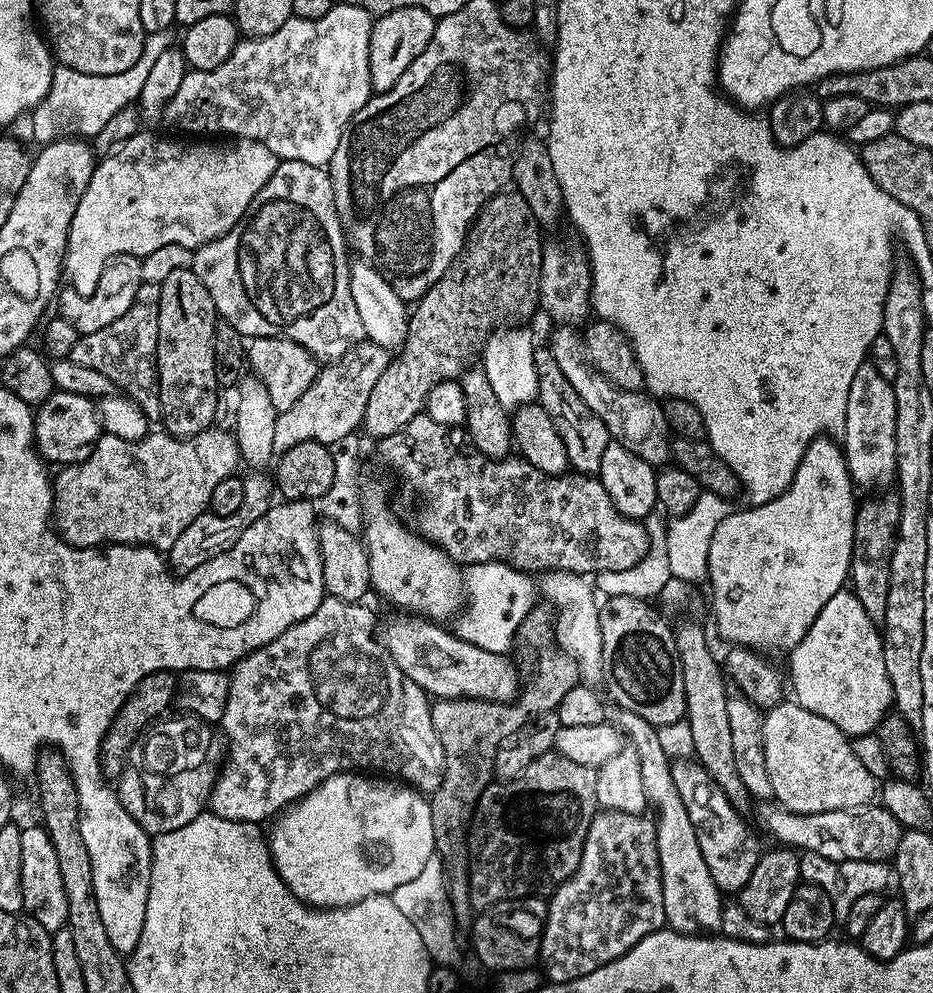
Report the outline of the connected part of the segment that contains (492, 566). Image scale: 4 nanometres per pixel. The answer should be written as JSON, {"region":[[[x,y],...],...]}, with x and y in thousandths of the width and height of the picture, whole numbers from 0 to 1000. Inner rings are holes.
{"region":[[[535,564],[503,568],[496,573],[496,577],[499,607],[488,625],[490,628],[487,628],[489,639],[505,649],[517,649],[526,657],[543,658],[549,645],[551,649],[554,644],[564,618],[569,616],[576,607],[577,592],[571,581]]]}

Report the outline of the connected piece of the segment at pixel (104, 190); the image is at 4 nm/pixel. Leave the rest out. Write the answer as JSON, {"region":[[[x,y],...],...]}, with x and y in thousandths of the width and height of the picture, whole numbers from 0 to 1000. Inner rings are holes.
{"region":[[[151,131],[104,164],[73,233],[66,278],[71,286],[73,282],[76,293],[99,298],[111,271],[125,258],[153,260],[165,256],[165,252],[174,252],[174,248],[188,246],[209,252],[242,236],[264,216],[277,191],[289,183],[289,175],[294,175],[298,164],[296,156],[285,151],[281,143],[253,139],[241,144],[241,149],[236,143],[206,144],[210,145],[192,145]]]}

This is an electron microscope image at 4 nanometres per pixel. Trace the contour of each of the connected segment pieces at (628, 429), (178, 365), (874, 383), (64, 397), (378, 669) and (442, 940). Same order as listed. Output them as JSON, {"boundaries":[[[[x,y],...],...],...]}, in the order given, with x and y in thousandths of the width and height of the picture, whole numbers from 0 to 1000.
{"boundaries":[[[[600,328],[595,332],[597,334],[589,343],[594,365],[598,365],[602,377],[607,377],[607,385],[611,385],[611,389],[620,393],[624,405],[628,405],[628,409],[632,409],[632,413],[637,413],[637,417],[645,421],[653,440],[659,446],[671,449],[671,453],[684,457],[684,461],[697,468],[715,468],[718,463],[718,432],[711,410],[693,394],[672,395],[639,374],[626,358],[626,343],[616,329]]],[[[196,270],[195,272],[186,272],[186,276],[181,276],[171,287],[169,287],[169,301],[167,304],[167,315],[169,316],[169,336],[167,337],[167,394],[171,401],[171,409],[169,419],[176,422],[174,427],[175,434],[181,439],[190,441],[200,441],[210,439],[214,435],[221,434],[228,430],[232,419],[232,395],[234,396],[234,388],[232,378],[229,377],[229,332],[232,331],[233,316],[229,308],[229,300],[225,300],[225,296],[221,292],[221,288],[217,288],[217,284],[212,280],[212,276],[208,276],[205,270]]],[[[927,365],[911,385],[911,401],[907,401],[907,429],[902,436],[905,460],[913,486],[922,491],[947,491],[960,481],[960,438],[958,425],[962,408],[958,405],[956,384],[941,377],[934,365]]],[[[57,394],[36,415],[36,447],[53,468],[87,467],[109,438],[105,411],[95,400],[78,395]]],[[[348,599],[341,614],[337,614],[337,618],[332,618],[332,622],[311,630],[311,634],[298,638],[298,642],[294,642],[285,651],[272,655],[266,661],[257,664],[254,669],[249,670],[244,681],[242,715],[234,727],[238,734],[239,744],[242,746],[242,764],[235,781],[232,782],[232,790],[223,800],[222,808],[222,813],[234,824],[242,824],[260,830],[279,830],[290,827],[309,811],[316,809],[322,803],[329,801],[329,798],[341,793],[349,783],[363,777],[398,775],[400,778],[423,783],[426,787],[445,794],[451,800],[462,800],[472,793],[476,782],[476,756],[474,755],[474,747],[469,747],[469,739],[465,735],[461,702],[447,689],[439,687],[439,683],[435,683],[431,679],[431,675],[427,675],[424,668],[417,663],[415,655],[407,650],[407,646],[403,642],[405,620],[402,620],[392,609],[393,607],[390,606],[373,608],[370,604]]],[[[464,860],[445,884],[439,884],[439,888],[431,888],[431,892],[423,894],[418,901],[422,912],[427,912],[427,916],[431,916],[431,920],[439,924],[444,937],[448,937],[459,964],[472,973],[492,972],[493,947],[489,944],[491,932],[489,922],[484,919],[484,909],[478,896],[476,873],[472,865]]]]}

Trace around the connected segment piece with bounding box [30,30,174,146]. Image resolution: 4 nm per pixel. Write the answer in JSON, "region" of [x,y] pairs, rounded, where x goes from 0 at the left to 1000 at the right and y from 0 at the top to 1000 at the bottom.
{"region":[[[182,30],[160,33],[154,39],[150,59],[129,76],[88,75],[77,67],[59,65],[50,98],[32,115],[34,137],[41,143],[40,146],[46,147],[56,141],[63,140],[75,123],[85,132],[83,133],[85,136],[102,139],[105,132],[118,123],[122,115],[149,102],[152,88],[156,85],[158,76],[161,75],[166,60],[180,48],[185,47],[184,35]]]}

